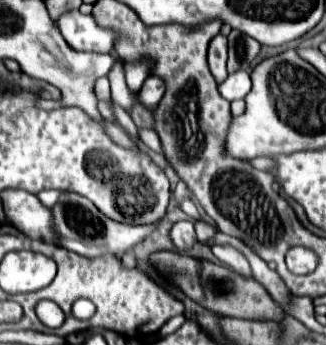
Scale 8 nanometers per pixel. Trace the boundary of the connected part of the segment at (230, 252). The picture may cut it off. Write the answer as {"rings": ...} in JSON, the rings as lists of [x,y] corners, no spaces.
{"rings":[[[213,245],[211,249],[213,249],[213,253],[215,253],[215,257],[217,257],[219,261],[223,261],[225,265],[237,269],[239,275],[253,277],[247,257],[245,257],[237,247],[233,247],[233,245]]]}

